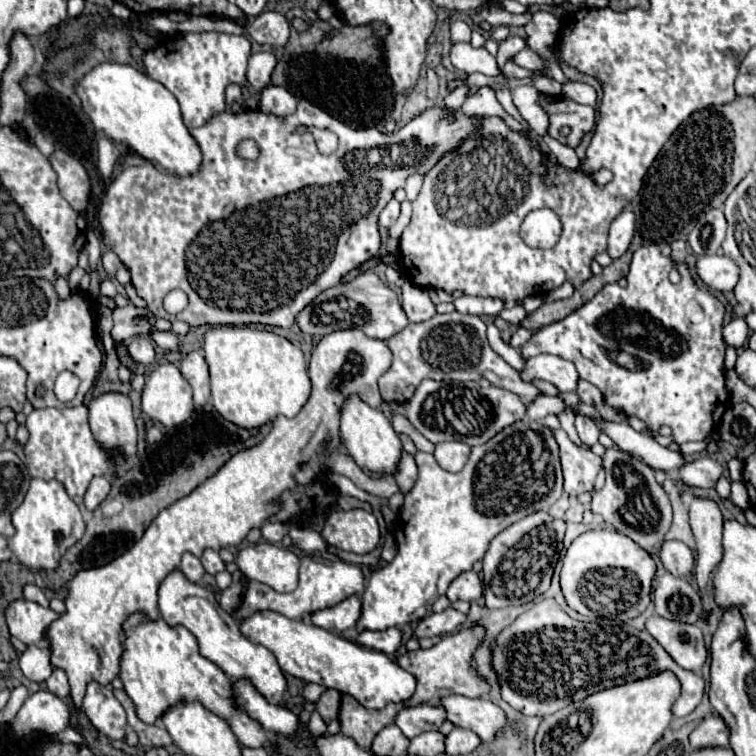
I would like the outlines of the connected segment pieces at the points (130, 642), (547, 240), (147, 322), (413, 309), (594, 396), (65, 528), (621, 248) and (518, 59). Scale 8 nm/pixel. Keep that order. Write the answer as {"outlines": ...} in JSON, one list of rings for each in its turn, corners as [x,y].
{"outlines":[[[[133,614],[123,624],[125,630],[125,654],[121,658],[121,682],[127,686],[127,696],[137,708],[139,720],[145,724],[155,724],[171,706],[179,702],[199,702],[207,706],[213,714],[223,718],[241,746],[247,748],[267,748],[269,732],[259,726],[235,700],[233,680],[211,660],[199,654],[197,638],[185,628],[171,628],[163,618],[157,622],[147,622],[145,616]]],[[[551,208],[533,210],[521,224],[521,238],[533,248],[551,248],[561,236],[559,216]]],[[[133,304],[125,308],[115,308],[113,310],[113,328],[111,328],[111,338],[115,344],[125,342],[133,336],[147,334],[151,332],[151,326],[155,322],[155,316],[151,314],[149,308],[137,308]]],[[[405,282],[401,286],[401,306],[409,318],[409,322],[425,322],[435,316],[435,306],[429,298],[429,292],[421,286]]],[[[579,380],[575,392],[577,392],[579,398],[581,398],[585,404],[589,404],[589,406],[597,406],[599,402],[603,402],[603,396],[599,394],[599,390],[597,390],[595,386],[591,386],[589,382],[585,382],[585,380]]],[[[39,478],[31,480],[23,504],[13,512],[13,526],[15,536],[9,538],[11,552],[19,564],[31,570],[55,570],[67,548],[71,548],[85,530],[81,512],[77,504],[67,496],[63,484],[57,480],[45,482]]],[[[625,208],[613,222],[609,228],[609,244],[607,244],[607,254],[615,260],[621,258],[627,248],[629,242],[633,238],[633,230],[635,230],[635,216],[631,212],[631,208]]],[[[525,48],[521,50],[519,54],[515,54],[515,64],[517,66],[523,66],[523,68],[533,68],[533,70],[539,70],[539,72],[547,72],[545,64],[541,62],[541,58],[531,50],[531,48]]]]}

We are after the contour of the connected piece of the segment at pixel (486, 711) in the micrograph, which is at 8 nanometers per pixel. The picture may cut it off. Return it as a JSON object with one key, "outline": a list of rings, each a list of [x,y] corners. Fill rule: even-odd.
{"outline":[[[451,694],[435,706],[443,706],[447,720],[453,726],[473,730],[481,738],[481,742],[491,742],[507,722],[505,712],[485,698],[465,698]]]}

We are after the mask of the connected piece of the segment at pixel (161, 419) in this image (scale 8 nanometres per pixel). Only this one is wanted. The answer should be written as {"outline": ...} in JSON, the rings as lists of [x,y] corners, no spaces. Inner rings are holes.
{"outline":[[[171,362],[159,364],[147,378],[141,392],[141,410],[165,428],[185,422],[195,406],[187,380]]]}

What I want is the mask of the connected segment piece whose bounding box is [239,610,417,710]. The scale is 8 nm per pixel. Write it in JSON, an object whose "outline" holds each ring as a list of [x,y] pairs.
{"outline":[[[255,612],[241,622],[241,632],[269,648],[285,674],[315,682],[325,688],[335,688],[339,694],[353,696],[361,706],[369,710],[381,710],[391,702],[409,702],[415,694],[417,680],[413,674],[403,670],[387,654],[363,648],[351,640],[345,640],[325,628],[311,624],[309,620],[291,620],[279,612]]]}

